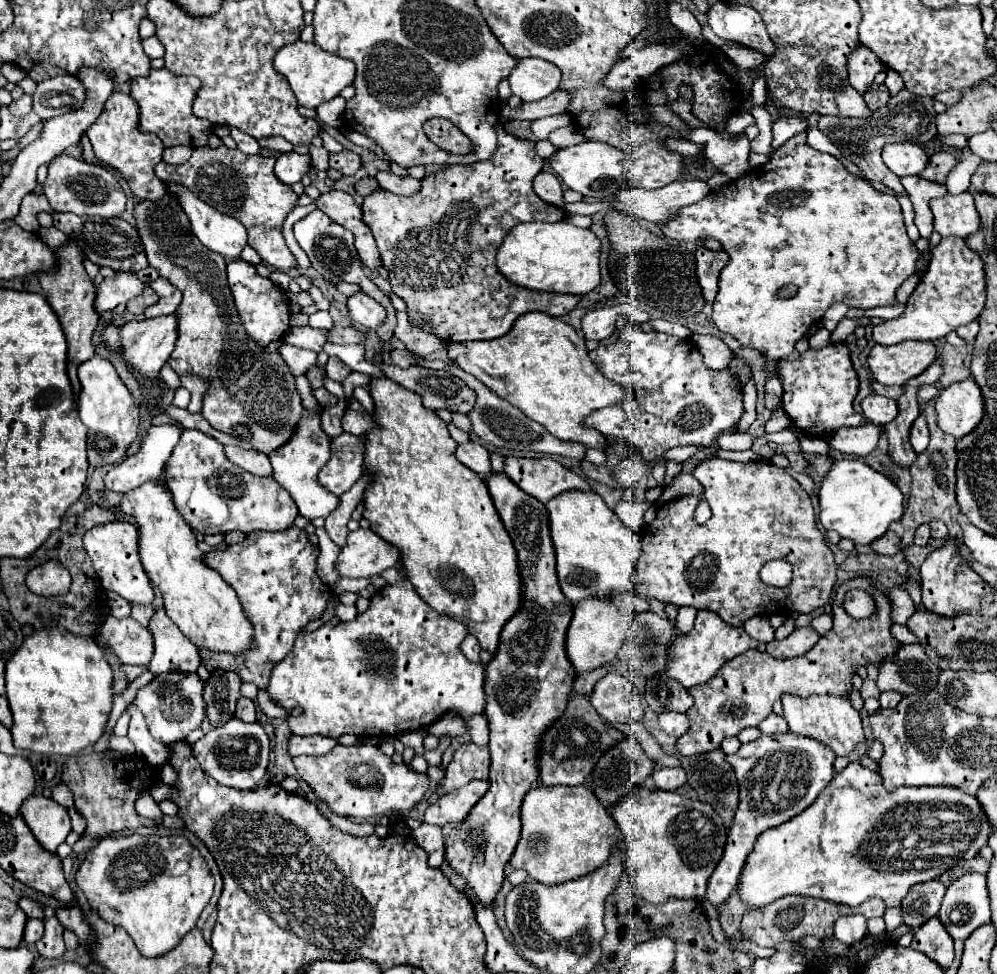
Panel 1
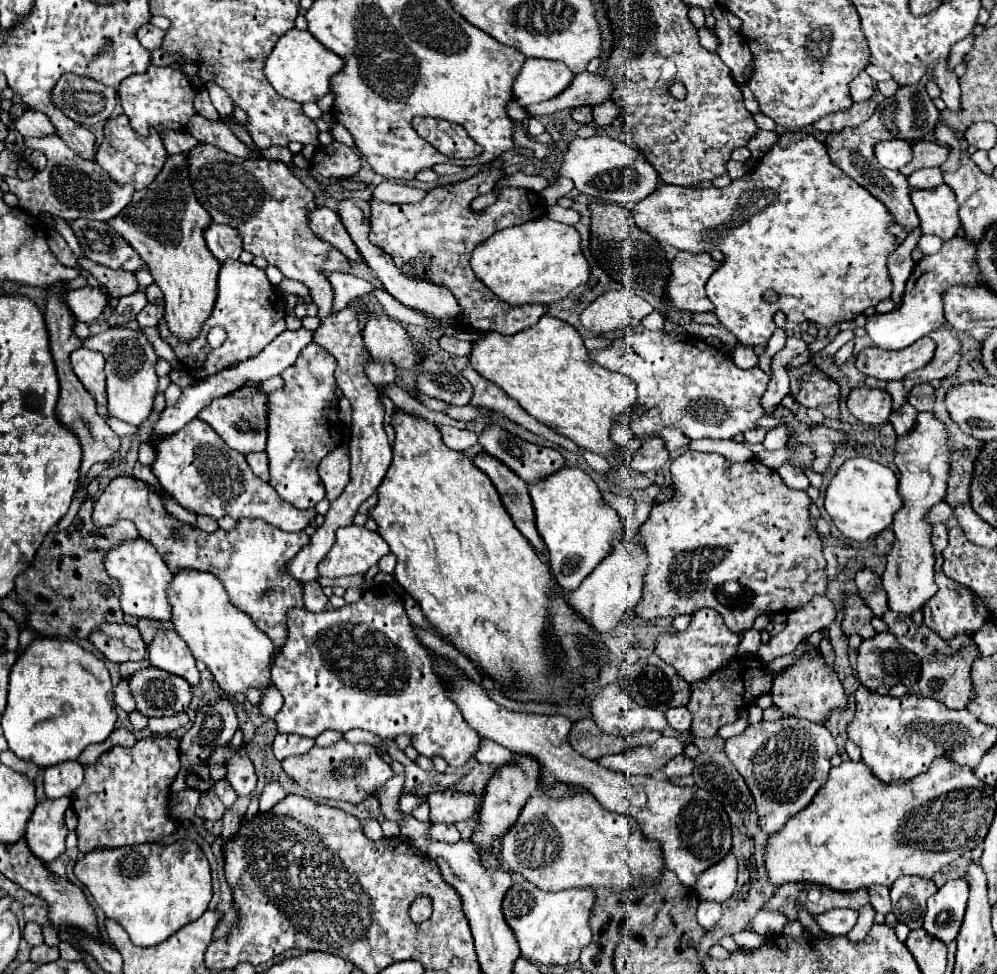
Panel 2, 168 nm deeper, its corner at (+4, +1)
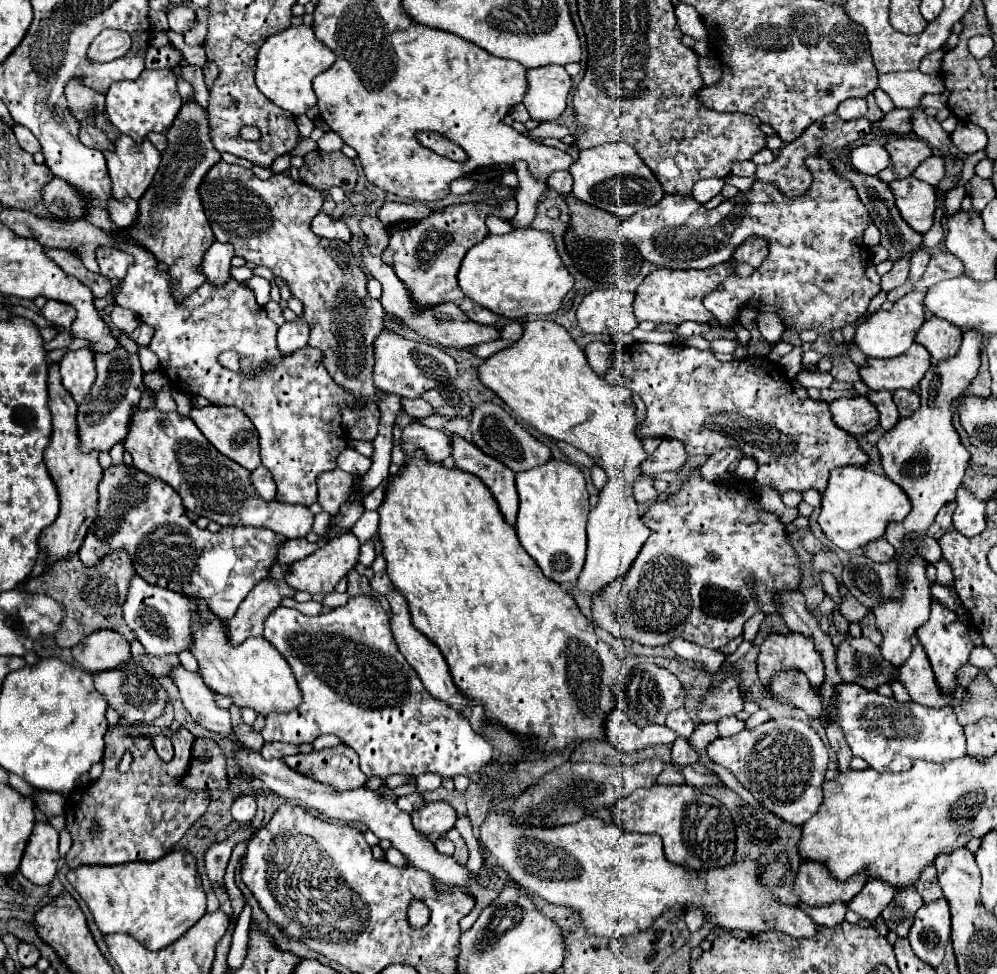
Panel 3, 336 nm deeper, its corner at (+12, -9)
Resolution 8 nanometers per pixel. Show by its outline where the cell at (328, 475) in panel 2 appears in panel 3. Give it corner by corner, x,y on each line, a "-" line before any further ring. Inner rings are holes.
340,468
318,476
318,504
330,516
336,516
354,486
354,478

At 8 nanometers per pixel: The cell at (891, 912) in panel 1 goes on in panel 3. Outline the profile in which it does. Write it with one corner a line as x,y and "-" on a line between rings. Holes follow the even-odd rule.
872,878
866,882
866,886
848,902
848,908
860,914
866,920
876,920
876,916
892,902
896,890
886,882

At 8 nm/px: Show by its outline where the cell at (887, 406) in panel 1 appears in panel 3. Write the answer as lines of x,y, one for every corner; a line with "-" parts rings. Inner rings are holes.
864,396
832,400
830,412
834,424
854,436
866,434
878,424
878,412

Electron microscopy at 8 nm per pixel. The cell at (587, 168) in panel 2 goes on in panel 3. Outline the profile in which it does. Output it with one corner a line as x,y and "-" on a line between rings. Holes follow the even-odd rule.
612,142
580,150
578,160
572,164
570,172
574,176
572,194
578,200
588,202
600,210
614,212
618,218
628,218
644,208
650,208
666,194
658,178
628,142

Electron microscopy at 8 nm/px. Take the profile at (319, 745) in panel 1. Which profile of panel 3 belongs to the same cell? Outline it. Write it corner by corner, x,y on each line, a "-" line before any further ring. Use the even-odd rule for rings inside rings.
266,742
260,750
264,760
272,760
272,758
284,758
288,754
298,754
298,746
294,744
286,744
286,742

